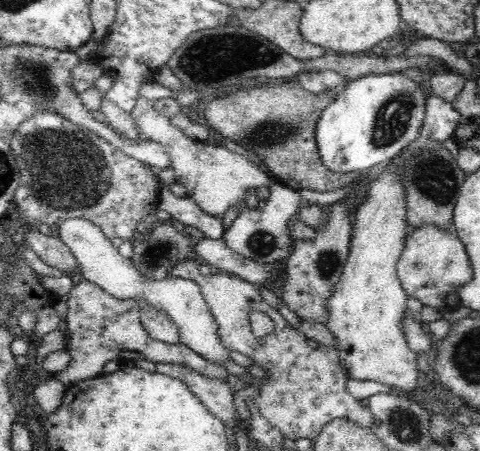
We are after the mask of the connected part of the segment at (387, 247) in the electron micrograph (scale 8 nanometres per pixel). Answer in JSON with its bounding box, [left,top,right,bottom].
[327,92,461,398]

